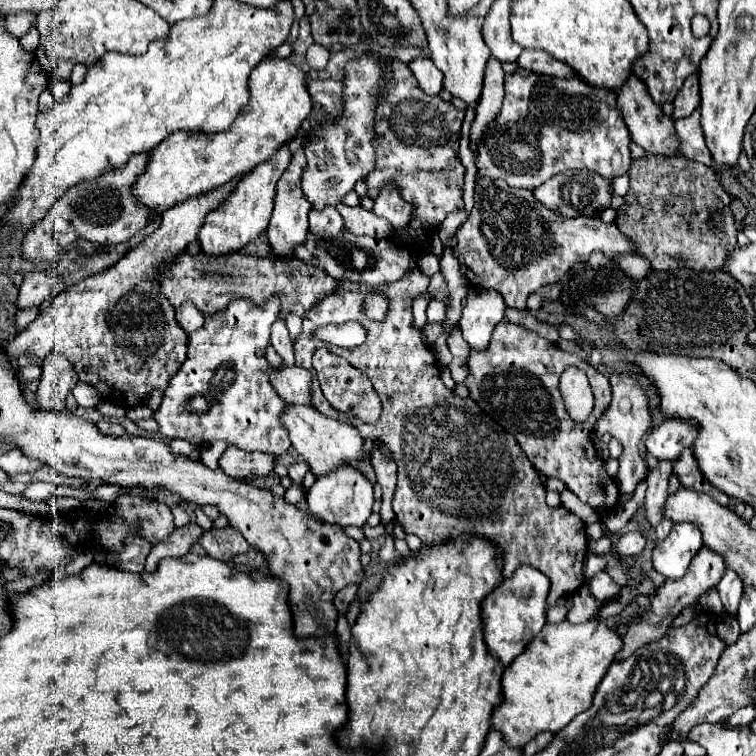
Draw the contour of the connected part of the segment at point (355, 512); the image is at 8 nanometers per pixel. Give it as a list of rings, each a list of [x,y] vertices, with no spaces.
[[[348,466],[342,470],[334,470],[334,474],[324,474],[322,478],[316,478],[312,488],[306,492],[306,500],[310,504],[312,514],[322,522],[340,526],[362,526],[372,514],[374,488],[372,482],[360,470]]]

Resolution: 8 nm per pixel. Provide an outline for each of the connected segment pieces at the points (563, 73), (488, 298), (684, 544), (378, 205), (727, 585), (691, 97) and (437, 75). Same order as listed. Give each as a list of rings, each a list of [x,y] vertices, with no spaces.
[[[522,50],[518,58],[518,66],[526,70],[534,70],[534,74],[546,74],[546,76],[556,76],[556,78],[568,78],[576,76],[570,66],[564,66],[556,58],[550,58],[544,50]]]
[[[478,286],[468,288],[460,330],[472,350],[486,350],[494,326],[504,318],[504,310],[506,304],[498,290]]]
[[[690,522],[676,524],[672,526],[668,538],[654,546],[652,566],[662,576],[670,580],[678,580],[686,574],[690,560],[700,548],[702,548],[700,530]]]
[[[390,182],[390,184],[384,184],[384,186],[380,188],[380,194],[378,194],[378,198],[374,200],[374,210],[372,210],[372,212],[374,212],[376,216],[386,218],[386,220],[392,224],[392,228],[404,230],[406,224],[410,222],[410,216],[412,216],[412,212],[414,212],[414,206],[410,206],[410,204],[402,198],[398,186]]]
[[[726,568],[726,574],[722,576],[722,580],[718,582],[716,588],[720,592],[720,600],[724,604],[724,610],[730,612],[730,614],[736,614],[738,602],[740,602],[740,596],[742,596],[742,588],[744,588],[742,578],[734,570]]]
[[[690,74],[682,86],[682,90],[674,98],[674,114],[672,118],[678,120],[682,116],[690,116],[700,106],[700,86],[698,86],[698,74]]]
[[[416,58],[408,64],[408,68],[412,70],[418,86],[430,94],[430,96],[436,96],[440,90],[442,90],[442,72],[434,66],[434,62],[430,62],[430,58]]]

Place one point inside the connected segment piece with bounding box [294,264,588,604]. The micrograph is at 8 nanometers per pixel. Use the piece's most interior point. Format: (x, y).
(458, 472)

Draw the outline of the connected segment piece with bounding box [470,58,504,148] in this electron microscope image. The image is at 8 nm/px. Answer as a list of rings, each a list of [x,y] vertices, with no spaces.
[[[490,58],[484,76],[484,90],[476,108],[476,120],[472,124],[472,136],[470,136],[472,148],[482,138],[482,130],[496,118],[502,98],[504,98],[504,70],[496,58]]]

